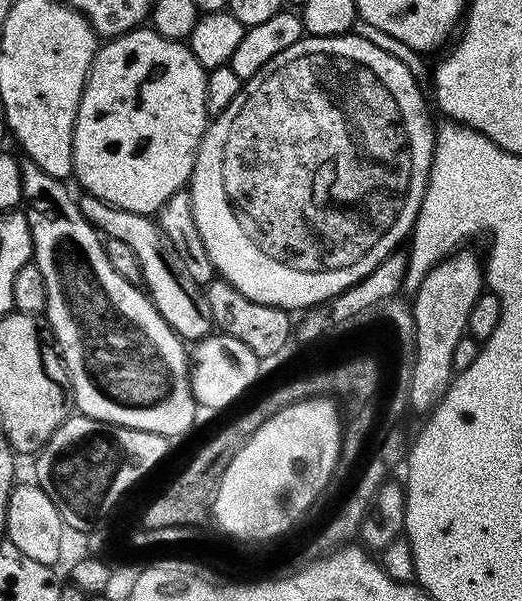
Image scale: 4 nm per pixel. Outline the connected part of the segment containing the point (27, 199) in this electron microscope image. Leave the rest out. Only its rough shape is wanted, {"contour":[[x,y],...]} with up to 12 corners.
{"contour":[[20,163],[80,413],[178,438],[189,352],[64,181]]}

